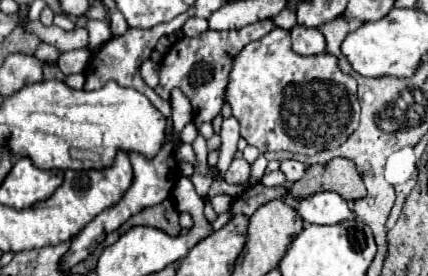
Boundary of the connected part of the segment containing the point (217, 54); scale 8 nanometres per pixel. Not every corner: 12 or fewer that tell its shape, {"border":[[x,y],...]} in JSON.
{"border":[[275,28],[179,38],[159,66],[157,94],[181,88],[193,122],[223,108],[235,56]]}

